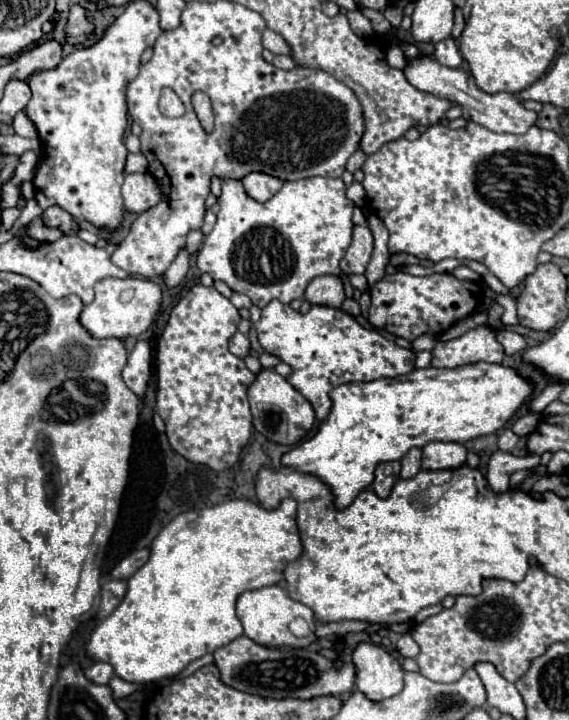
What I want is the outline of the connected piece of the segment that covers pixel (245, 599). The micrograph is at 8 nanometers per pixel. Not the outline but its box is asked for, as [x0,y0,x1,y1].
[236,585,318,647]

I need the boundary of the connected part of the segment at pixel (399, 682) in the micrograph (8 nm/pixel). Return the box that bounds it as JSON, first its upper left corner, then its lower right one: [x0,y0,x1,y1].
[352,643,404,701]

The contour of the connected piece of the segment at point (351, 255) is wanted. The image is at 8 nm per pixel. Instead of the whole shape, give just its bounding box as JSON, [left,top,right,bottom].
[340,225,374,275]

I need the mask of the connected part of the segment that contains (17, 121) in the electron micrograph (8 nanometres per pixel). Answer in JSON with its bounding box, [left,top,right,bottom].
[12,111,38,139]

